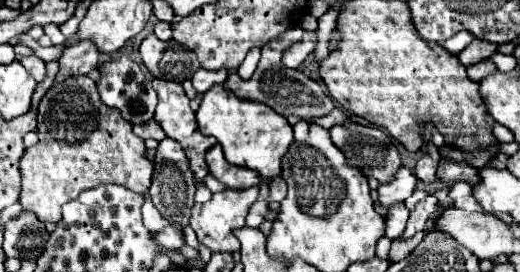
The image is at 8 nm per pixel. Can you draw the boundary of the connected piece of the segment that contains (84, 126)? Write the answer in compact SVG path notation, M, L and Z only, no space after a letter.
M72 77L54 83L38 107L38 145L26 149L22 171L20 203L36 213L40 221L60 221L62 205L84 189L100 183L120 183L136 193L146 193L154 165L144 157L144 141L132 131L132 125L100 101L96 81L90 77Z

